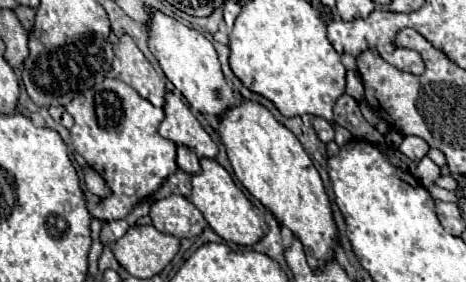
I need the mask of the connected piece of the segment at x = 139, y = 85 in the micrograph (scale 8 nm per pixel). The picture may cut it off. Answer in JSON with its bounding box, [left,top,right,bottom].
[111,34,165,108]

